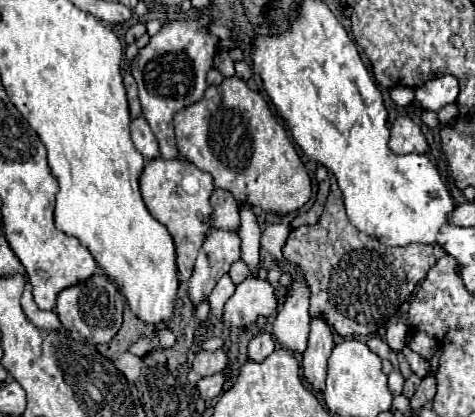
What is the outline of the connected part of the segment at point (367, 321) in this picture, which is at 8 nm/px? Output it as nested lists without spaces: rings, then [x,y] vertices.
[[[332,177],[332,189],[326,201],[326,209],[316,225],[292,229],[286,245],[284,259],[296,265],[300,281],[306,281],[310,289],[310,315],[324,317],[324,321],[340,337],[370,337],[380,327],[386,327],[388,319],[398,311],[398,307],[412,295],[416,285],[426,277],[428,269],[446,253],[438,245],[406,245],[406,247],[386,247],[380,241],[360,233],[346,217],[342,191]]]

